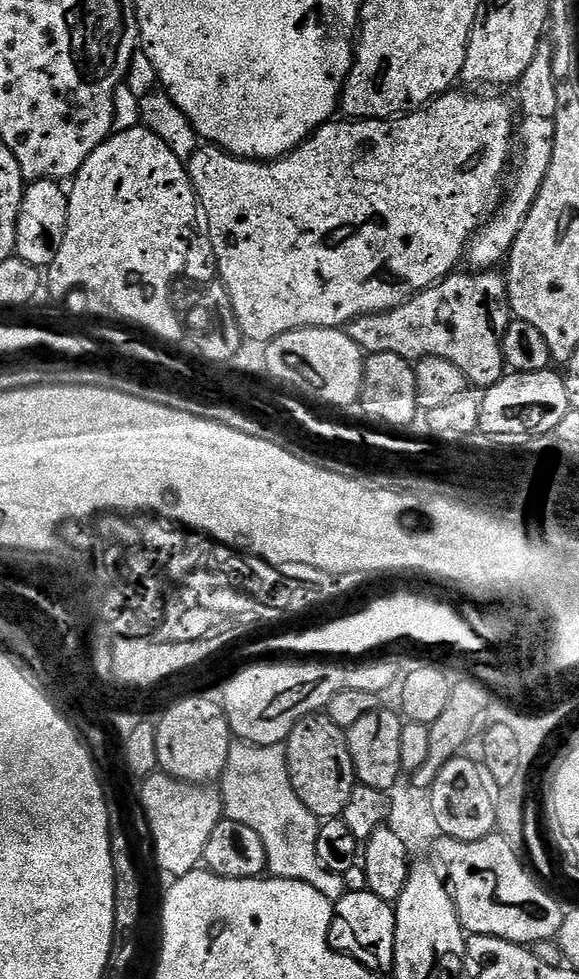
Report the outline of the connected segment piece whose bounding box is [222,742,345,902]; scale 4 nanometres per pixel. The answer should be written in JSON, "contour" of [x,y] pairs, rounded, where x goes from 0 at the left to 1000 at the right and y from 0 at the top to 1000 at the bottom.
{"contour":[[[402,758],[397,770],[390,774],[390,782],[383,794],[383,816],[387,819],[387,834],[404,840],[418,840],[418,844],[432,844],[432,848],[446,848],[446,856],[453,856],[453,864],[459,864],[459,888],[465,896],[478,899],[513,899],[542,905],[566,919],[582,920],[594,916],[594,897],[585,891],[563,889],[556,880],[549,880],[549,836],[508,811],[508,803],[501,799],[497,790],[497,769],[482,760],[453,762],[451,760],[423,760]]]}

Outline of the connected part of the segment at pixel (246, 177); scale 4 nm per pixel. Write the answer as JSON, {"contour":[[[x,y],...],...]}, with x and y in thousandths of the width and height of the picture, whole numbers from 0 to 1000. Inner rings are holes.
{"contour":[[[775,92],[732,109],[689,121],[558,127],[508,154],[496,159],[480,160],[478,163],[421,163],[415,159],[399,159],[389,151],[377,151],[363,146],[339,152],[337,157],[321,165],[325,181],[332,184],[332,191],[339,193],[351,228],[352,225],[359,228],[356,240],[373,260],[378,289],[397,300],[397,308],[404,313],[404,321],[423,347],[444,346],[446,349],[461,351],[463,348],[511,335],[592,336],[620,323],[679,319],[710,302],[748,294],[793,275],[788,273],[794,266],[798,270],[803,265],[815,242],[836,232],[839,222],[857,220],[867,207],[867,189],[888,159],[888,110],[857,98],[807,98],[801,94],[788,93]]]}

